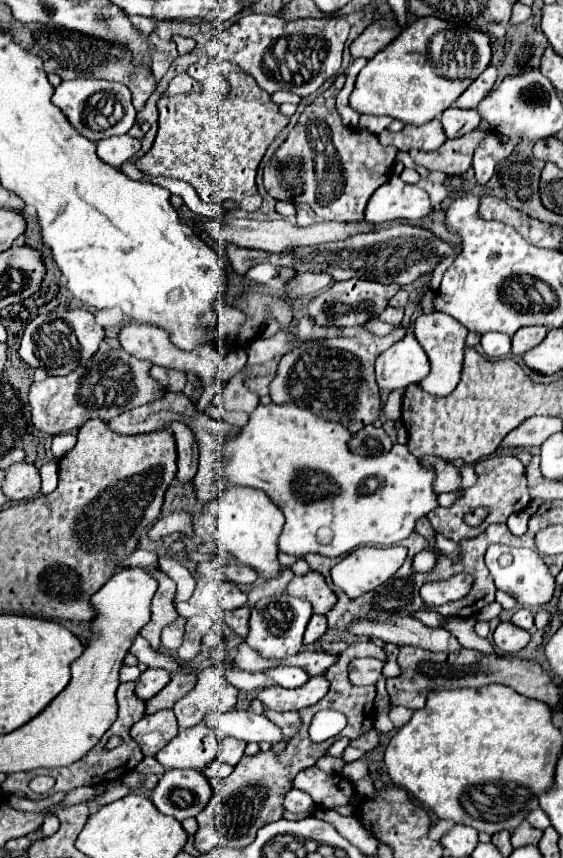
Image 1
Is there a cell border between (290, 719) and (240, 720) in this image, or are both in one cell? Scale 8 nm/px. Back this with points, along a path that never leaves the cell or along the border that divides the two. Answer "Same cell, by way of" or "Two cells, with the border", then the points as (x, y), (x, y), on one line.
Two cells, with the border (263, 714), (265, 715), (265, 717), (267, 717), (267, 719), (269, 719), (269, 721), (272, 721), (281, 730), (284, 739)

